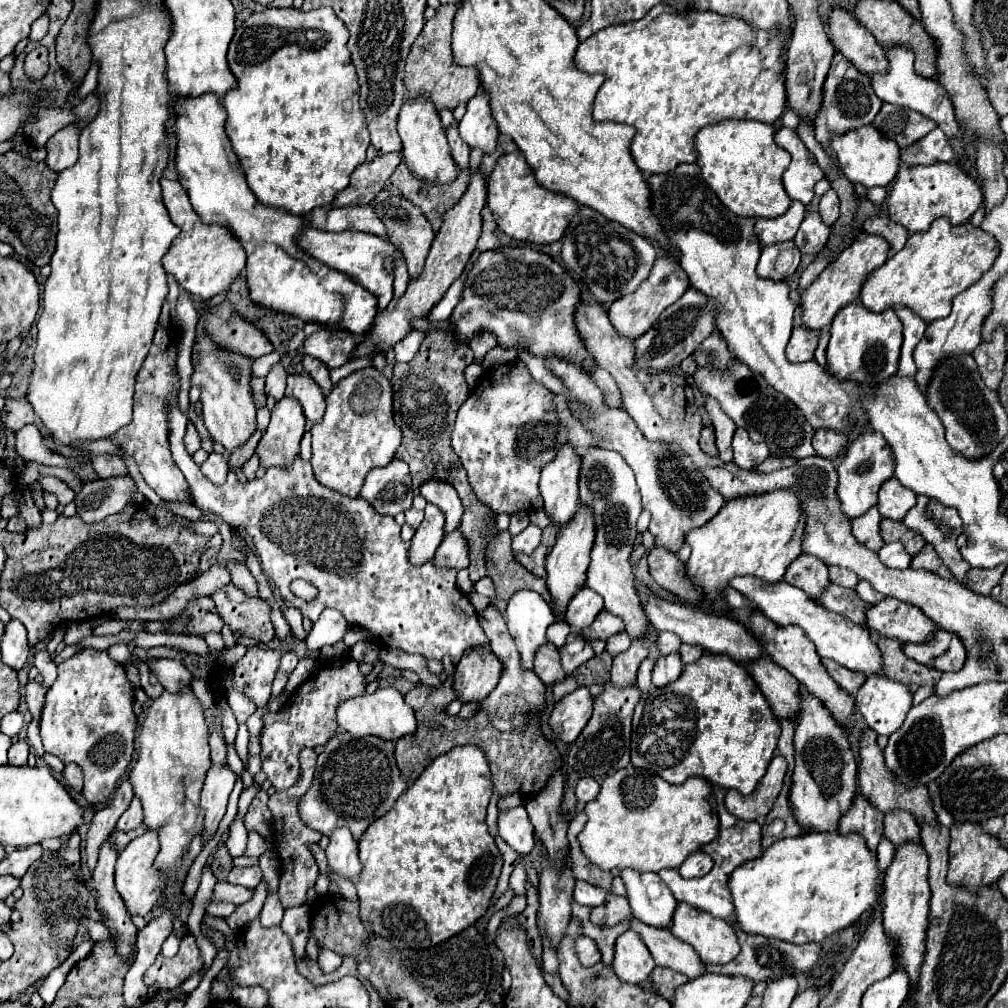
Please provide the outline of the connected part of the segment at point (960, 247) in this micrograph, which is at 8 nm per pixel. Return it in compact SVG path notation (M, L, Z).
M937 218L927 232L911 234L895 256L867 276L861 288L861 302L873 312L905 304L925 322L945 318L951 312L953 298L973 286L993 266L997 252L997 240L971 222L953 226L947 218Z

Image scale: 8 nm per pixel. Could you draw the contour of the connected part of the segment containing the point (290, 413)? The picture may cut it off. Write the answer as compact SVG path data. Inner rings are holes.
M281 398L271 410L271 422L265 430L257 454L261 458L261 466L271 468L289 466L299 454L299 442L305 432L305 414L301 412L301 404L293 398Z

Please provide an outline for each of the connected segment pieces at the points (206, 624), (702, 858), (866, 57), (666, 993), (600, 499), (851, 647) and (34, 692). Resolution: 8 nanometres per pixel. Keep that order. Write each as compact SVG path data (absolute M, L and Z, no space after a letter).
M210 596L199 597L170 620L167 632L205 637L209 632L221 632L223 620Z
M697 850L691 856L687 856L687 860L679 866L679 874L683 878L699 878L699 876L705 876L711 870L711 866L713 866L713 860L703 850Z
M835 4L829 12L827 28L833 48L853 62L859 72L867 76L873 76L875 72L887 72L885 50L879 46L875 36L865 26L861 26L853 12L847 12Z
M657 966L651 974L651 982L653 982L653 988L657 994L661 994L663 998L667 998L669 1002L673 1000L673 992L681 986L681 984L687 984L689 978L687 976L681 976L679 972L675 970L669 970L669 968L661 968Z
M589 448L589 452L583 456L579 494L581 494L581 504L593 508L597 524L595 530L597 536L591 550L591 564L587 570L587 586L603 596L607 612L623 618L627 626L625 630L631 640L645 640L645 644L649 644L649 656L657 656L657 636L655 638L647 636L649 620L635 592L635 576L629 564L633 542L637 538L635 522L641 514L641 494L635 484L633 470L617 452L603 448Z
M735 576L729 582L731 588L735 588L737 592L741 592L747 600L751 600L757 608L761 608L761 612L773 620L779 626L791 626L797 624L803 628L803 632L809 636L809 640L815 644L817 654L821 658L831 658L837 664L855 670L855 672L863 672L863 674L877 674L883 668L883 660L881 654L877 650L877 644L871 640L869 630L851 624L851 620L845 620L845 616L841 614L833 614L831 610L817 606L817 602L809 600L805 596L805 592L801 592L799 588L787 584L785 580L779 580L777 584L769 584L765 580L757 580L755 576Z
M31 680L25 688L25 700L27 700L27 706L33 714L33 718L39 718L43 706L45 706L45 694L47 694L47 688L43 688L41 684L37 684L35 680Z

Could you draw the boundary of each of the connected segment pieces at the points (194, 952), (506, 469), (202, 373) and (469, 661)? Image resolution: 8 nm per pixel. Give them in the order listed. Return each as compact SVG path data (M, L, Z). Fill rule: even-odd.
M187 934L181 940L179 952L173 958L165 958L163 954L147 968L143 980L147 986L155 986L157 990L171 990L177 988L183 980L203 968L203 958L199 954L197 942L193 934Z
M515 360L511 364L499 366L485 376L487 390L473 390L473 394L465 400L465 404L457 412L457 422L453 428L453 450L461 458L469 484L477 498L491 506L495 514L515 514L515 512L535 512L543 506L539 492L539 472L541 468L555 458L559 448L567 444L567 432L559 424L553 406L553 392L535 382L525 364Z
M199 334L193 346L193 376L191 382L201 386L201 404L203 404L203 420L211 438L223 444L227 450L239 448L245 444L249 436L257 430L255 422L255 404L251 396L251 360L233 354L229 350L217 348L207 334Z
M469 648L455 670L453 690L461 702L481 702L499 682L503 664L491 648Z

